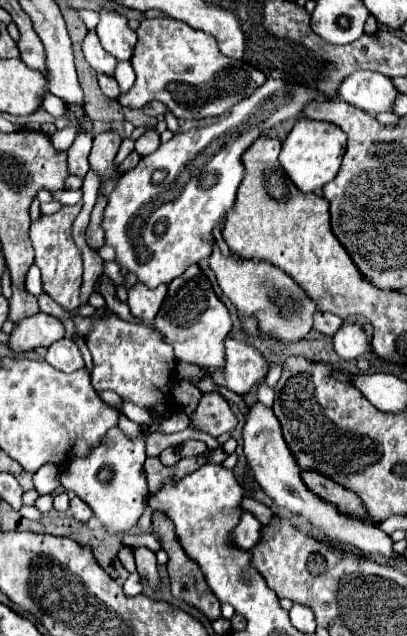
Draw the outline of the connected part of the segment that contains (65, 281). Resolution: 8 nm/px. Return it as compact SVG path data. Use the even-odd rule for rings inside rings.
M82 203L72 207L62 207L54 215L42 215L30 227L30 239L36 249L36 265L42 271L42 289L66 311L80 307L80 285L82 285L82 257L80 249L74 245L70 227L74 217L80 213Z

